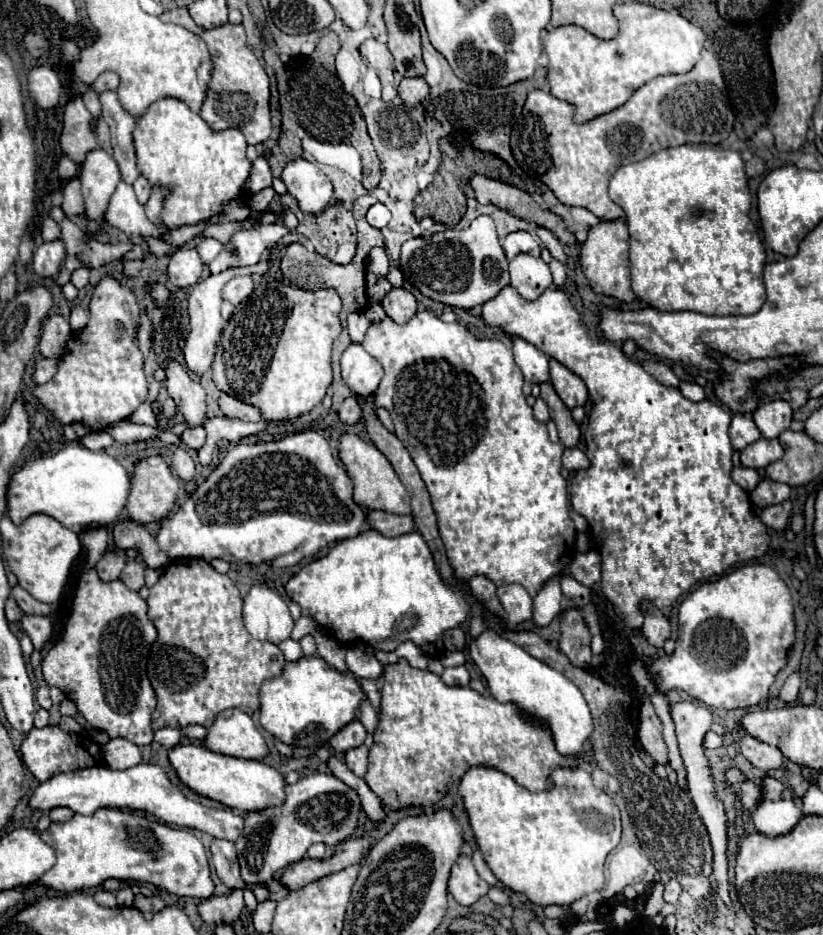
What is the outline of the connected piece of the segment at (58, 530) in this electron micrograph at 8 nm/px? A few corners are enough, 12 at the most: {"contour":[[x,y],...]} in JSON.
{"contour":[[47,514],[1,520],[19,584],[59,604],[81,542]]}

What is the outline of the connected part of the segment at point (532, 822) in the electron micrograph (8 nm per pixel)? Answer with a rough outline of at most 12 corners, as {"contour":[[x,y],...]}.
{"contour":[[469,768],[459,796],[491,872],[533,904],[605,884],[615,802],[579,768],[529,792]]}

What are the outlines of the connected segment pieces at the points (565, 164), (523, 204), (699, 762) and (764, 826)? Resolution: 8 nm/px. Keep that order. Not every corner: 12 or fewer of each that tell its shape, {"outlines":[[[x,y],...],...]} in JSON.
{"outlines":[[[713,52],[585,124],[533,90],[517,164],[559,202],[623,218],[619,166],[733,130]],[[475,174],[471,186],[481,204],[545,226],[561,244],[575,244],[557,214],[527,192]],[[671,706],[689,794],[713,844],[715,898],[731,906],[725,810],[715,796],[703,738],[713,714]],[[763,800],[751,814],[765,836],[791,832],[801,818],[793,800]]]}

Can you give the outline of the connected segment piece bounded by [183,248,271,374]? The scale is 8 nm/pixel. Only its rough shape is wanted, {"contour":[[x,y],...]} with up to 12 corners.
{"contour":[[271,249],[255,266],[229,268],[193,286],[191,332],[183,356],[191,372],[211,368],[223,332],[221,288],[233,276],[265,274]]}

